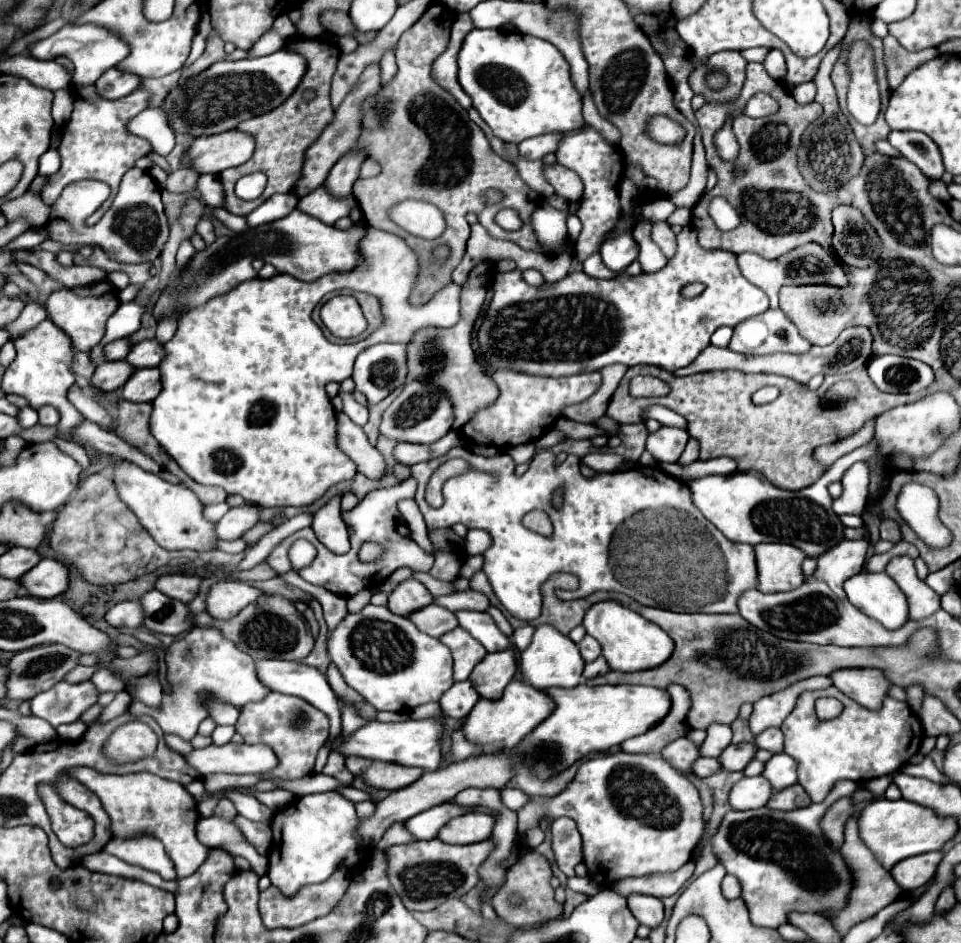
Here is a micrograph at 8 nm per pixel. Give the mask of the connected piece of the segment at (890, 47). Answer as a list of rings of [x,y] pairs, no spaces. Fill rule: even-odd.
[[[887,35],[883,39],[883,45],[885,45],[885,65],[891,89],[897,89],[911,71],[915,71],[919,65],[939,55],[937,49],[923,49],[919,53],[905,51],[905,47],[901,47],[901,43],[893,35]]]

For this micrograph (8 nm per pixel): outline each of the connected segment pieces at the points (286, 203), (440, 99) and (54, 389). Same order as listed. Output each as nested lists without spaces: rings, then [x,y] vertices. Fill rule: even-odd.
[[[293,193],[287,195],[273,195],[263,205],[259,205],[255,211],[251,211],[245,219],[249,227],[257,227],[261,223],[271,223],[275,219],[281,219],[283,215],[289,215],[297,207],[299,199]]]
[[[431,3],[423,17],[407,29],[397,43],[397,75],[361,103],[361,135],[351,151],[363,151],[365,157],[375,159],[381,165],[381,173],[379,177],[357,181],[353,185],[353,195],[367,225],[403,237],[415,253],[433,253],[439,245],[451,245],[455,251],[455,263],[459,263],[469,237],[469,223],[465,219],[469,211],[479,217],[481,225],[495,239],[507,239],[523,249],[537,251],[529,217],[539,203],[539,195],[519,179],[509,161],[491,151],[485,133],[469,119],[467,111],[431,79],[431,63],[445,51],[451,23],[453,13],[445,9],[443,3]],[[485,189],[501,189],[505,195],[501,205],[487,205],[481,197]],[[403,199],[421,199],[437,205],[445,215],[447,231],[433,241],[425,241],[401,229],[389,219],[389,209]],[[509,207],[525,221],[519,231],[505,231],[495,221],[495,215]]]
[[[45,319],[35,329],[17,337],[13,343],[17,349],[17,357],[7,367],[7,371],[3,375],[3,391],[25,397],[29,401],[29,405],[55,407],[59,411],[59,423],[55,425],[57,435],[65,441],[77,443],[73,431],[85,419],[83,419],[83,415],[79,415],[79,411],[75,411],[75,407],[71,407],[71,403],[67,399],[67,389],[75,383],[75,377],[71,371],[71,355],[73,353],[71,353],[71,341],[69,341],[67,333],[61,331],[59,327],[55,327],[55,323],[51,323],[49,319]]]

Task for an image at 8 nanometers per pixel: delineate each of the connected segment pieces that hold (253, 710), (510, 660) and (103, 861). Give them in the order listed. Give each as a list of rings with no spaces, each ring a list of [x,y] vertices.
[[[269,693],[263,701],[247,703],[245,707],[241,707],[241,715],[235,723],[235,729],[237,733],[243,735],[247,743],[265,743],[273,747],[275,755],[279,757],[279,765],[275,767],[275,771],[267,775],[205,775],[203,785],[209,793],[225,791],[229,787],[249,787],[269,777],[293,779],[293,777],[309,775],[313,773],[317,751],[323,747],[323,743],[329,737],[327,715],[323,715],[319,709],[305,703],[303,699],[283,693]]]
[[[513,649],[499,651],[499,653],[487,653],[485,659],[471,671],[469,681],[479,693],[481,699],[501,699],[501,693],[505,685],[515,675],[515,653]]]
[[[97,851],[93,855],[85,855],[83,861],[81,861],[83,867],[87,867],[89,871],[99,871],[99,873],[111,873],[111,875],[119,875],[119,877],[129,877],[129,879],[139,879],[139,881],[145,881],[149,885],[155,885],[155,887],[161,887],[165,891],[175,891],[177,889],[177,881],[171,881],[171,883],[165,883],[159,875],[143,869],[143,867],[135,867],[135,865],[129,865],[129,863],[123,863],[121,859],[109,855],[107,851]]]

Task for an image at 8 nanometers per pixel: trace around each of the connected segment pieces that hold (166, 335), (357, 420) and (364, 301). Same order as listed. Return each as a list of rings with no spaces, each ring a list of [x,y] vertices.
[[[163,319],[163,323],[159,323],[157,327],[155,339],[159,339],[159,343],[167,343],[175,335],[175,329],[177,329],[177,319]]]
[[[351,393],[341,395],[341,399],[343,399],[343,413],[347,413],[349,419],[351,419],[355,425],[361,425],[361,427],[363,427],[363,425],[367,423],[367,417],[369,417],[367,407],[359,405],[359,403],[353,399]]]
[[[351,293],[359,303],[361,303],[361,309],[369,321],[369,327],[367,331],[359,337],[359,339],[365,339],[369,333],[373,333],[375,329],[379,329],[383,325],[383,313],[381,313],[381,303],[377,299],[373,299],[373,295],[367,295],[367,293]]]

